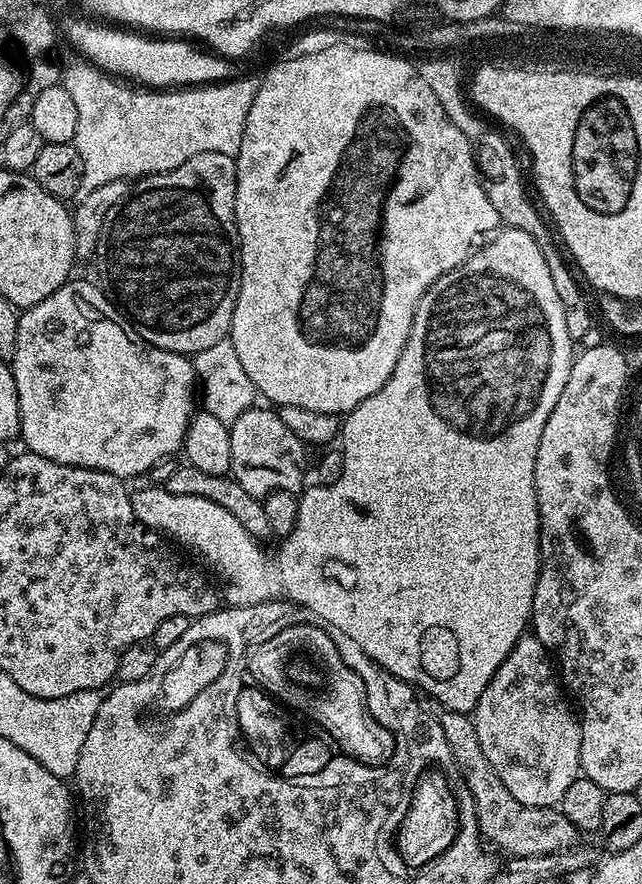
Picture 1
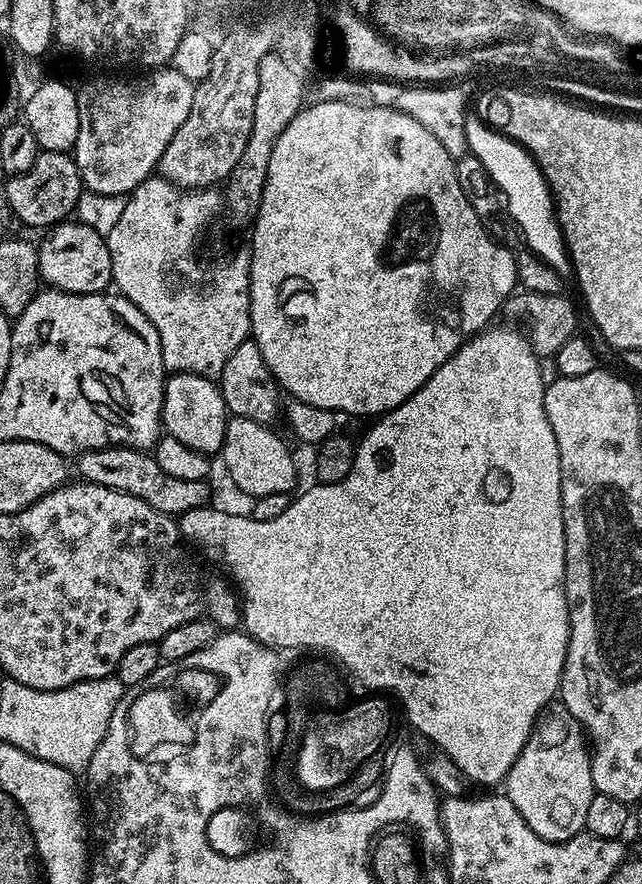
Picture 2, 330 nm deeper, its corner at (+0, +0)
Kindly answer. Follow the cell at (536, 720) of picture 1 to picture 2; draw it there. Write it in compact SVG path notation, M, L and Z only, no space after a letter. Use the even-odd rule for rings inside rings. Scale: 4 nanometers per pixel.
M552 706L541 715L522 754L518 754L507 780L503 781L502 788L510 802L514 802L518 814L526 818L530 830L534 830L534 834L538 834L543 840L569 840L585 831L586 810L590 806L590 798L596 795L597 790L592 781L592 752L585 729L580 727L570 710Z

